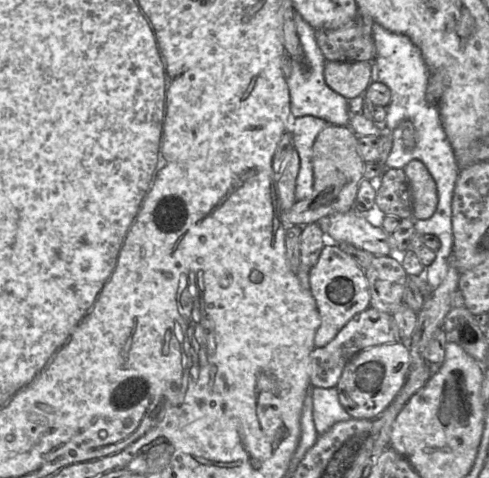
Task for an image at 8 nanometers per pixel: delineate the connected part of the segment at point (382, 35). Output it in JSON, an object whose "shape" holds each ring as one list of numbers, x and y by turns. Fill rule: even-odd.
{"shape":[[373,22,372,39,376,48,375,65,377,66,378,81,385,84,391,91,391,102,386,107,384,126,392,131,393,146,385,162,385,168,404,168,411,160,421,161,429,170,436,182,438,204,435,213,425,220,414,219,415,231,421,235,434,234,440,240,440,248,431,265,426,267,423,278,430,289,437,288,445,278,451,260,453,249,452,236,452,199,459,166,453,149,442,126,438,107,430,105,425,99,429,78,429,68,419,48,404,35,391,32,379,23],[411,121,417,135,414,149,404,147,400,124]]}

